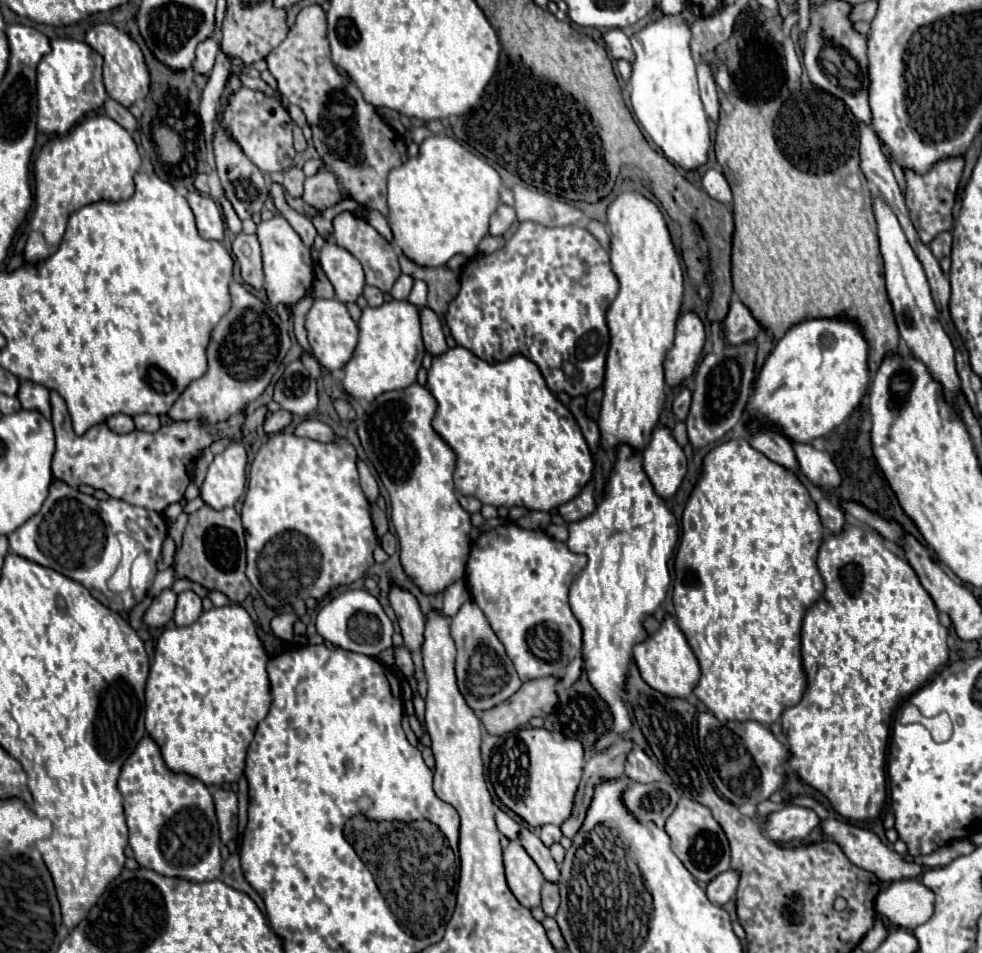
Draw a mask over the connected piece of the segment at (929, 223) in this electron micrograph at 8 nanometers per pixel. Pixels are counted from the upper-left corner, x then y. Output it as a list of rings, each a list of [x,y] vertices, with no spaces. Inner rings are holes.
[[[964,156],[942,158],[926,174],[918,174],[910,168],[904,170],[904,178],[906,178],[904,198],[906,198],[906,206],[910,210],[910,220],[916,228],[922,244],[928,246],[936,234],[952,230],[952,224],[954,224],[952,208],[956,202],[956,192],[958,192],[958,182],[962,178],[962,170],[964,170]]]

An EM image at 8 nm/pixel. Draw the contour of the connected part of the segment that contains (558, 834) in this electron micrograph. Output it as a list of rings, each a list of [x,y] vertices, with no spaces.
[[[546,824],[546,826],[542,826],[542,828],[540,828],[540,840],[544,842],[544,846],[552,846],[554,842],[560,842],[560,838],[562,838],[562,836],[564,836],[564,834],[562,834],[560,826]]]

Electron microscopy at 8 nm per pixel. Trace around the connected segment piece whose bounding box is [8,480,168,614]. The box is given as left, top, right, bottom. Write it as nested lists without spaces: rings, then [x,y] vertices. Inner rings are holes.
[[[54,480],[42,510],[36,516],[32,516],[28,522],[24,522],[18,530],[14,530],[8,536],[8,542],[12,554],[18,554],[44,568],[52,568],[88,586],[92,594],[96,594],[98,602],[104,602],[104,606],[116,610],[118,614],[124,614],[146,596],[146,590],[154,580],[156,562],[160,558],[160,550],[166,536],[168,536],[168,526],[162,514],[112,498],[96,500],[94,496],[82,494],[76,488],[60,480]],[[120,532],[130,534],[134,540],[142,544],[142,554],[138,554],[132,562],[130,590],[126,594],[116,594],[106,586],[108,578],[118,568],[120,542],[116,534]]]

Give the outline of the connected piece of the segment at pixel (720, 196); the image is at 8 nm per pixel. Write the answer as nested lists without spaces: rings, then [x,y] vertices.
[[[708,170],[702,178],[702,186],[718,202],[722,202],[722,204],[732,202],[732,190],[730,190],[730,186],[720,170]]]

